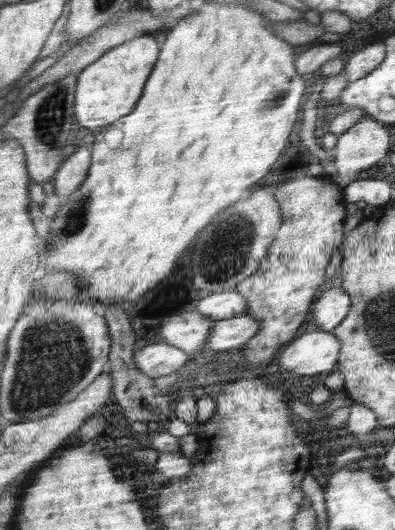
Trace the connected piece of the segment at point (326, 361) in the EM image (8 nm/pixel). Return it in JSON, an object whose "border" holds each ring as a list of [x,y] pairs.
{"border":[[[314,327],[309,329],[311,331],[301,333],[279,353],[279,367],[295,375],[315,376],[317,373],[327,373],[338,366],[342,344],[337,336]]]}

